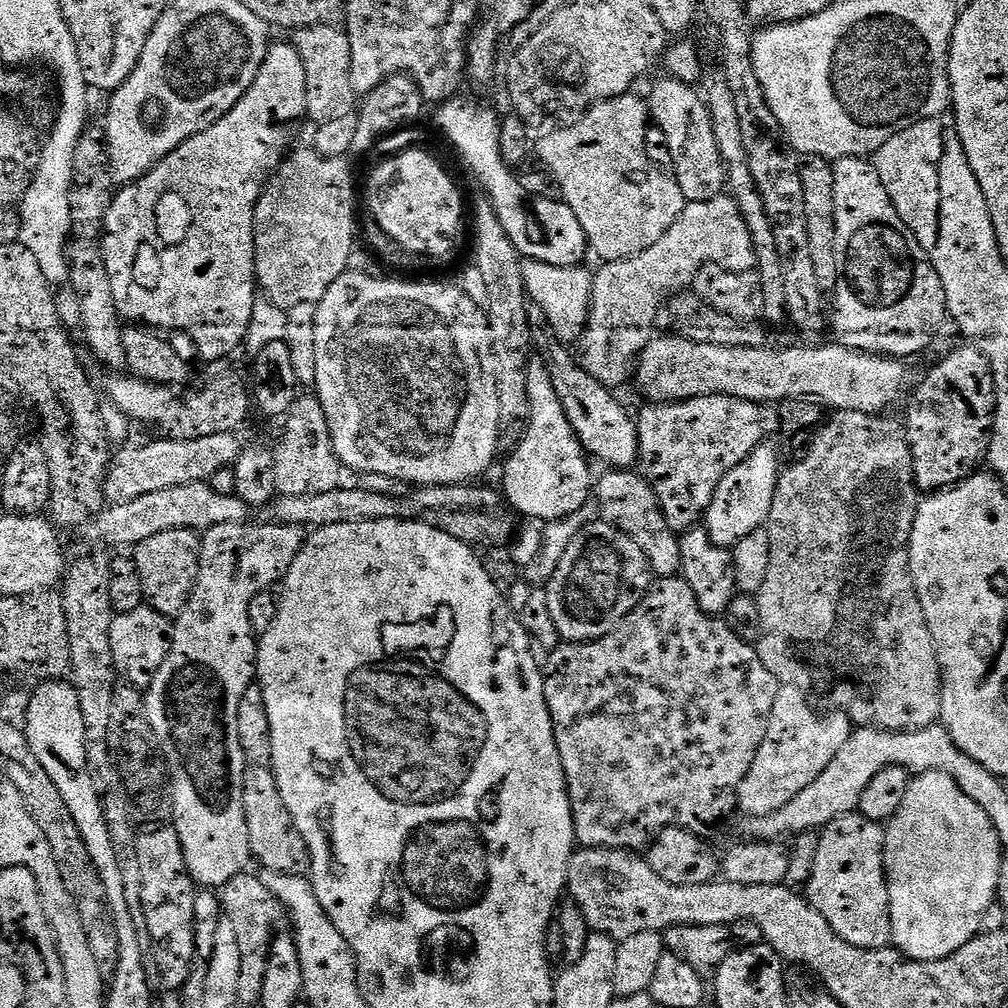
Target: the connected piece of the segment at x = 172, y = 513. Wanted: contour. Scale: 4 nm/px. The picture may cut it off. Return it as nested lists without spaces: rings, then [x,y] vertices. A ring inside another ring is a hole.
[[[208,482],[170,486],[170,490],[154,490],[154,494],[142,494],[133,500],[124,500],[101,512],[94,521],[94,527],[108,544],[135,546],[165,530],[190,530],[203,534],[214,526],[245,523],[250,515],[248,505],[242,503],[235,494],[228,493],[227,496],[212,486]]]

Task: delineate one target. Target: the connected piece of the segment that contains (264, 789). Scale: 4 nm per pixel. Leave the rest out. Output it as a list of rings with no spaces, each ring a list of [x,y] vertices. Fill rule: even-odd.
[[[257,764],[245,767],[242,802],[246,806],[246,830],[250,834],[250,850],[255,863],[260,863],[261,869],[270,872],[287,876],[305,875],[310,868],[308,847],[282,802],[271,767],[263,768]]]

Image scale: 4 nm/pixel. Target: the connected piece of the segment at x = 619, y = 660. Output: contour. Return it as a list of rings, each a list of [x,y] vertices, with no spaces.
[[[679,575],[665,576],[657,579],[649,588],[647,596],[642,598],[642,602],[638,602],[638,606],[629,614],[625,620],[618,625],[610,634],[606,634],[597,640],[585,640],[583,642],[564,642],[556,648],[548,656],[548,664],[543,665],[544,673],[544,693],[546,694],[546,706],[550,710],[550,718],[554,726],[554,738],[558,746],[558,754],[562,762],[562,770],[564,777],[568,783],[568,797],[570,798],[570,806],[572,807],[572,817],[574,818],[574,830],[576,831],[576,839],[583,847],[586,848],[623,848],[626,852],[639,853],[641,850],[647,849],[648,845],[655,840],[657,834],[663,828],[685,828],[694,834],[702,837],[709,835],[715,824],[720,824],[733,811],[737,811],[735,791],[740,787],[742,778],[746,778],[746,774],[750,770],[750,766],[754,766],[754,758],[758,754],[758,746],[762,746],[762,738],[766,738],[766,726],[770,722],[770,710],[774,710],[774,698],[780,693],[780,684],[774,678],[774,674],[770,674],[770,670],[766,670],[766,666],[762,666],[762,658],[756,652],[755,647],[751,643],[747,644],[730,625],[727,619],[717,618],[706,614],[702,610],[702,606],[698,606],[698,598],[694,598],[694,590],[690,590],[690,586]]]

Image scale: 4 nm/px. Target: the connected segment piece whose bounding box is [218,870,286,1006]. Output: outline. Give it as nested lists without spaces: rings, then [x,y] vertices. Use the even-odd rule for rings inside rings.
[[[251,871],[238,873],[230,882],[219,889],[220,905],[224,907],[224,919],[234,922],[234,931],[238,938],[242,967],[238,978],[238,1001],[241,1005],[259,1005],[262,998],[262,981],[266,979],[266,962],[270,954],[272,937],[277,935],[276,923],[285,919],[284,907],[274,898],[259,875],[251,876]]]

